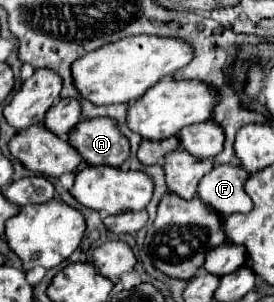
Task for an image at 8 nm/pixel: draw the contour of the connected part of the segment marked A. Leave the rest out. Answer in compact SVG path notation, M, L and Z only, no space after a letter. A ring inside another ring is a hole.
M109 117L79 121L69 131L69 143L89 165L119 167L129 159L129 139L121 133L117 121Z

